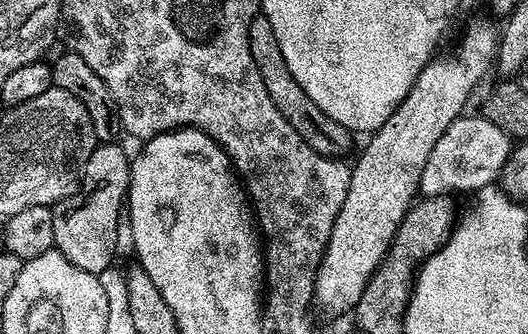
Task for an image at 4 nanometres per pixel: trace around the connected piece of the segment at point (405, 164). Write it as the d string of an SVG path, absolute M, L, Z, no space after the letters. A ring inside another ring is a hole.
M490 19L472 20L467 25L454 55L435 54L426 64L426 68L418 74L410 92L404 97L404 101L400 101L392 117L388 117L388 121L384 121L380 129L373 131L367 138L370 140L367 141L366 148L362 152L357 152L358 160L353 160L350 168L348 193L344 193L344 205L340 205L340 213L336 215L336 225L332 227L330 240L314 282L314 307L317 310L322 310L326 315L342 315L345 311L353 312L355 305L360 301L368 281L389 250L398 226L416 202L420 173L424 171L428 153L432 153L432 148L436 141L440 141L444 129L448 129L448 125L452 125L452 121L467 110L466 102L469 101L474 86L489 73L490 67L492 71L495 66L500 31L497 26L494 28L495 20Z

